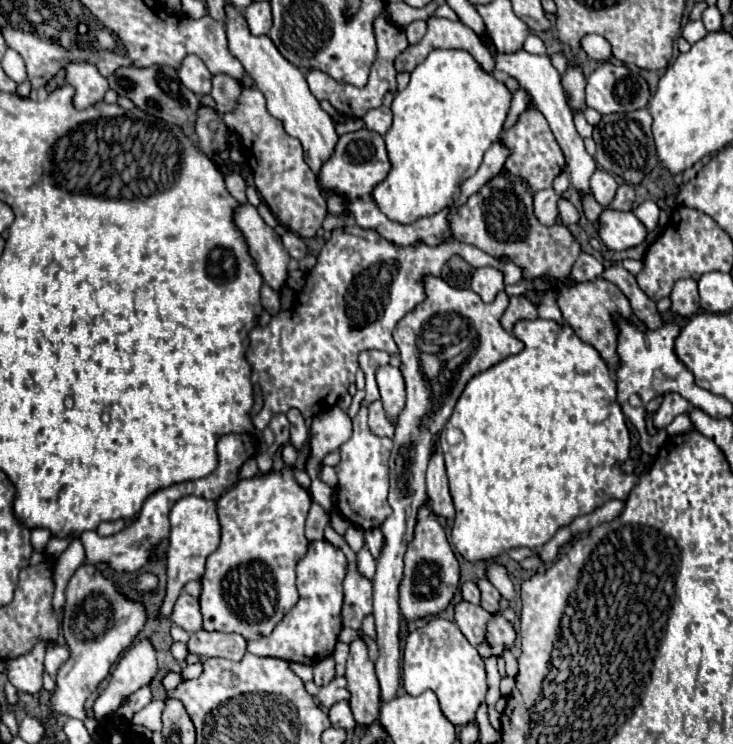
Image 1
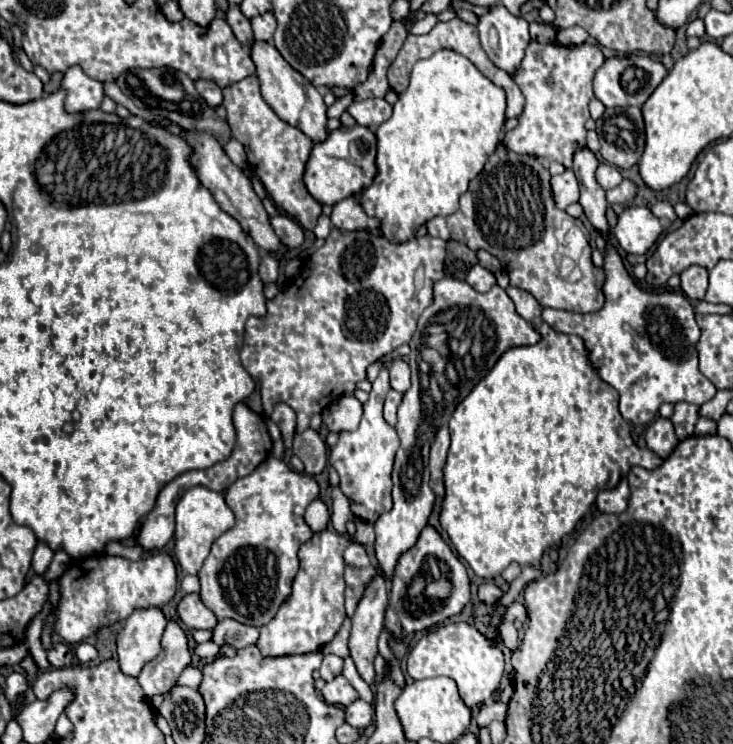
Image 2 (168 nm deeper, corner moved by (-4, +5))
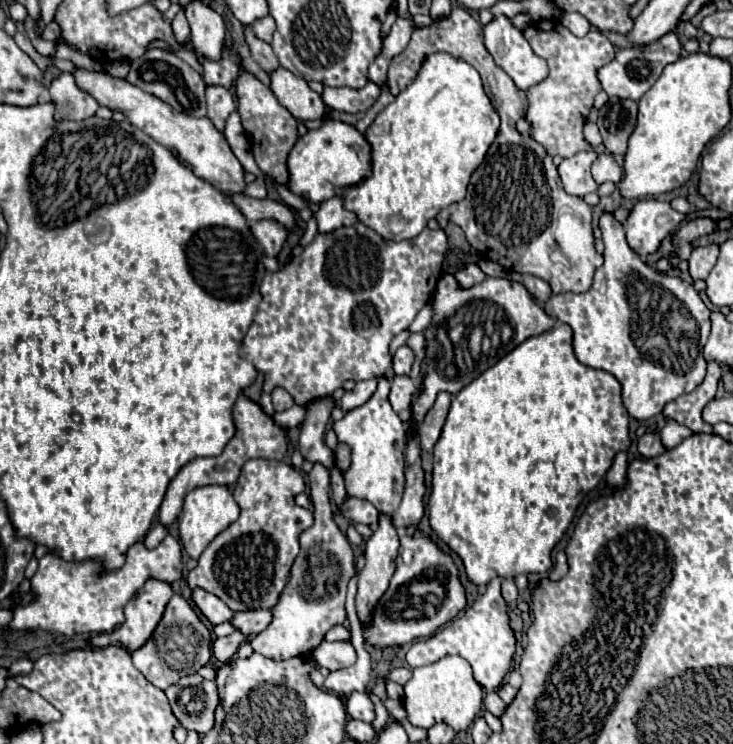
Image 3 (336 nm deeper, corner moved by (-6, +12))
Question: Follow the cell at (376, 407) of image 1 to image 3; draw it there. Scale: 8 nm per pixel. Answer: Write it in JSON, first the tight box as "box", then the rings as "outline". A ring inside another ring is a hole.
{"box":[390,376,414,418],"outline":[[[394,376],[392,390],[390,390],[390,404],[394,412],[402,418],[408,416],[412,392],[414,392],[414,382],[410,380],[410,376]]]}

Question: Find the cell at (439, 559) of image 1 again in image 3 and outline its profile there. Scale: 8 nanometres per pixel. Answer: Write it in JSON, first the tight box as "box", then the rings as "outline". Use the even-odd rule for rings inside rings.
{"box":[362,530,466,648],"outline":[[[420,530],[414,536],[400,538],[400,550],[412,550],[412,562],[406,564],[402,556],[396,558],[396,572],[390,580],[388,590],[372,610],[370,624],[362,624],[364,642],[376,648],[404,646],[416,638],[434,634],[442,624],[452,620],[466,606],[464,588],[458,580],[458,570],[450,556],[446,556],[428,536]]]}

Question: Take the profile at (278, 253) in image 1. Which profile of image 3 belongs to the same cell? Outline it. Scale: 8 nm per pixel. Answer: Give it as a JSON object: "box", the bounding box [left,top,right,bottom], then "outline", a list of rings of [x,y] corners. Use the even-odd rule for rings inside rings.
{"box":[72,68,246,192],"outline":[[[76,68],[72,72],[76,84],[80,90],[88,92],[100,106],[106,106],[110,110],[118,110],[126,116],[126,120],[146,132],[150,138],[166,146],[180,164],[184,164],[188,170],[192,170],[198,178],[204,182],[210,182],[214,188],[226,192],[242,192],[246,182],[244,182],[244,168],[230,150],[226,138],[222,132],[210,124],[208,118],[194,118],[186,116],[184,112],[178,112],[170,108],[166,102],[150,96],[148,92],[142,92],[138,86],[130,84],[124,78],[114,78],[108,72],[94,72],[86,68]]]}

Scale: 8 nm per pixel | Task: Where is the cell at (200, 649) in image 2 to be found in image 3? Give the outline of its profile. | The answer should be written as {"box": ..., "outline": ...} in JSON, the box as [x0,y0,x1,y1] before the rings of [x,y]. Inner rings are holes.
{"box":[212,632,248,664],"outline":[[[234,632],[234,634],[230,634],[230,636],[226,636],[226,638],[216,638],[214,640],[214,644],[212,644],[212,652],[214,652],[214,656],[216,656],[216,660],[220,662],[220,664],[226,664],[226,662],[230,662],[232,660],[232,656],[238,652],[238,646],[242,644],[242,642],[246,642],[248,640],[248,636],[244,636],[242,632]]]}

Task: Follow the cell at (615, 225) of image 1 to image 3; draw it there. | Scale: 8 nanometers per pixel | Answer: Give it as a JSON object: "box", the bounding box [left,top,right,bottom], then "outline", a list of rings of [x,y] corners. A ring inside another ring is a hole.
{"box":[624,200,686,258],"outline":[[[638,200],[624,224],[628,244],[638,256],[646,258],[648,254],[654,254],[662,240],[670,236],[680,222],[686,220],[686,214],[676,212],[670,202],[660,200]],[[660,216],[664,216],[664,222],[660,224]]]}

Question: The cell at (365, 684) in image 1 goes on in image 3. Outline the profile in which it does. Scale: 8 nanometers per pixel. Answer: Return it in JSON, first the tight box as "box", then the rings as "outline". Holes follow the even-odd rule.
{"box":[356,514,400,624],"outline":[[[380,514],[378,518],[378,528],[374,530],[374,534],[368,538],[366,542],[366,564],[358,574],[358,596],[356,596],[356,610],[358,610],[358,618],[368,624],[370,622],[370,612],[374,610],[374,604],[378,602],[378,596],[382,596],[382,592],[386,592],[388,584],[390,584],[390,576],[394,574],[396,568],[396,554],[400,548],[400,540],[398,540],[398,532],[392,524],[392,516],[390,514]]]}

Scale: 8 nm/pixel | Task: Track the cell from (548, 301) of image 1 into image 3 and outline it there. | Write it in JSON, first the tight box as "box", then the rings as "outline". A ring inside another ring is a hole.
{"box":[546,214,710,420],"outline":[[[602,214],[600,230],[604,240],[604,264],[596,270],[594,282],[588,292],[574,294],[554,294],[546,304],[546,314],[558,318],[560,322],[572,328],[572,346],[576,358],[598,370],[606,370],[618,378],[622,384],[622,400],[628,414],[636,420],[648,420],[662,412],[664,404],[670,400],[692,392],[706,376],[706,360],[702,356],[702,348],[710,336],[710,308],[702,302],[700,294],[694,286],[678,276],[668,276],[648,266],[626,242],[624,226],[612,216]],[[642,282],[646,292],[642,292],[636,284]],[[648,294],[648,300],[640,296]]]}

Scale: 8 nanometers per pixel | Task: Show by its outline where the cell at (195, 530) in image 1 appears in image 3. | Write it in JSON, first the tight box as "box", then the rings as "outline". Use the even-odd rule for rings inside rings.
{"box":[178,486,240,558],"outline":[[[202,486],[202,488],[192,490],[186,496],[186,500],[184,500],[182,514],[178,516],[178,522],[180,522],[180,540],[182,540],[184,550],[192,558],[198,558],[204,552],[204,548],[220,532],[224,532],[230,524],[234,524],[238,520],[238,514],[240,514],[240,508],[234,502],[234,498],[228,492],[228,488],[224,488],[224,486]]]}

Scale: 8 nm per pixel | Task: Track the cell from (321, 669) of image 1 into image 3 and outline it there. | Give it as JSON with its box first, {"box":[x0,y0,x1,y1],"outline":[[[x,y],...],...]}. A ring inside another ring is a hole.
{"box":[314,642,356,670],"outline":[[[322,642],[314,652],[314,660],[318,666],[324,666],[328,670],[340,670],[348,668],[356,662],[356,650],[350,642]]]}

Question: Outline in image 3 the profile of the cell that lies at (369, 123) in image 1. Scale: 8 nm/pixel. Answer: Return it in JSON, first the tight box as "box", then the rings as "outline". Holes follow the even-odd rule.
{"box":[322,82,380,112],"outline":[[[368,82],[364,88],[324,88],[322,100],[326,106],[338,112],[366,112],[376,98],[380,96],[380,88],[374,82]]]}

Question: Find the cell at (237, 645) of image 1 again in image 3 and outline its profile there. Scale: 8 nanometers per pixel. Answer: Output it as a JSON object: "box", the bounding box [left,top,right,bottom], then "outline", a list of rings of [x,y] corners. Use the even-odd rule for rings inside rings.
{"box":[232,610,272,634],"outline":[[[248,610],[248,612],[236,612],[232,624],[240,630],[250,634],[260,634],[268,624],[272,622],[272,610]]]}

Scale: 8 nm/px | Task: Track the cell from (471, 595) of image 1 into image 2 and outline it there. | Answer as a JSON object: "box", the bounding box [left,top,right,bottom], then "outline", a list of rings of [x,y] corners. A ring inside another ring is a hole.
{"box":[478,583,502,603],"outline":[[[482,583],[480,587],[478,587],[478,597],[480,597],[480,601],[484,601],[484,603],[494,603],[494,601],[498,601],[500,599],[500,595],[502,595],[502,591],[494,585],[494,583]]]}

